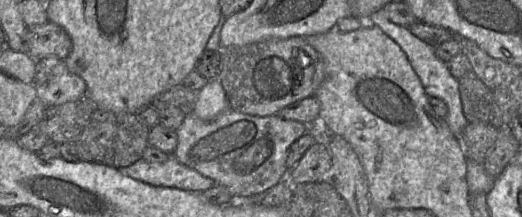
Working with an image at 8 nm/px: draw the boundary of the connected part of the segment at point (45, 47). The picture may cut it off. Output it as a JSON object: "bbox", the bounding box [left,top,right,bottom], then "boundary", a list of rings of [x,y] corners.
{"bbox":[28,22,72,60],"boundary":[[[53,22],[28,27],[29,55],[34,60],[47,57],[65,60],[72,49],[67,32]]]}

